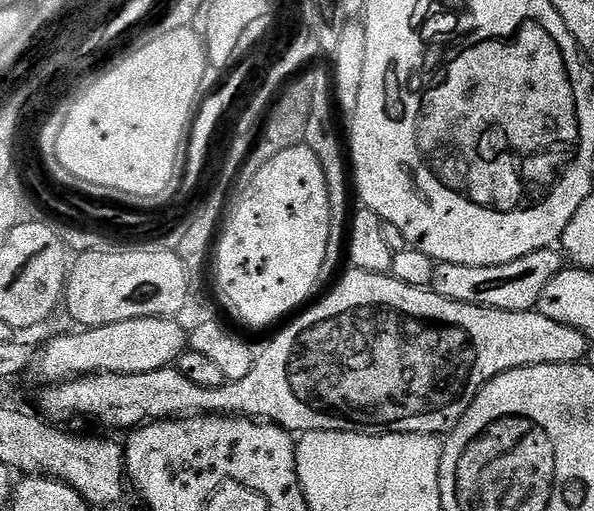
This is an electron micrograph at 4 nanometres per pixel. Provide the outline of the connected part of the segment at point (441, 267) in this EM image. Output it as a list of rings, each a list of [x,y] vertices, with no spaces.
[[[553,247],[541,248],[524,258],[516,258],[516,262],[491,268],[435,263],[432,291],[461,304],[475,304],[481,308],[509,312],[528,312],[537,309],[540,294],[544,294],[544,286],[548,286],[548,282],[552,282],[552,278],[556,278],[563,267],[563,253]]]

